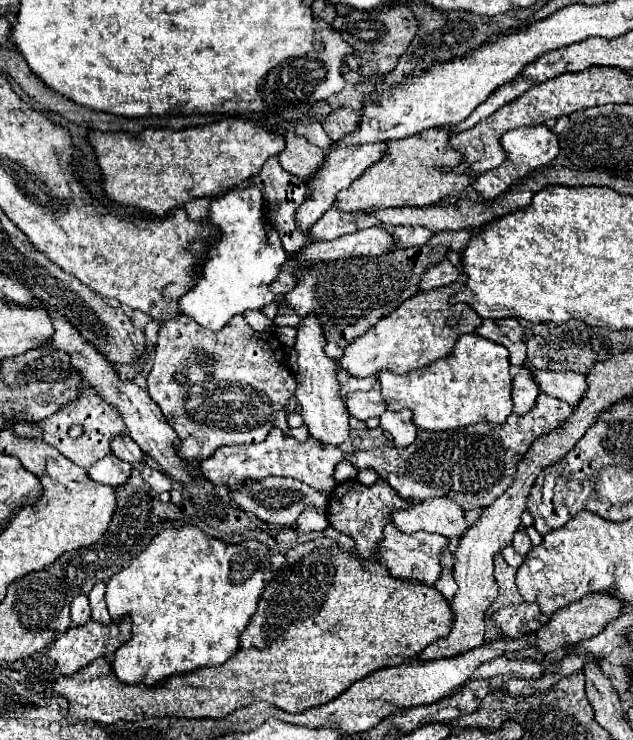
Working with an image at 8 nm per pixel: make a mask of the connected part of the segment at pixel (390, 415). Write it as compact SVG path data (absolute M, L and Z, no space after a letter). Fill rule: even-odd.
M386 410L380 416L380 426L382 430L390 432L396 448L406 448L416 440L418 430L416 430L416 424L412 424L412 414L408 410L400 410L400 412Z

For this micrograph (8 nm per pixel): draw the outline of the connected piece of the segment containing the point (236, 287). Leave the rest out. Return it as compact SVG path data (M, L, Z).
M258 186L232 190L226 196L212 200L208 222L216 226L222 236L206 250L208 258L202 264L196 286L180 298L180 310L208 330L220 330L234 314L262 310L276 298L270 284L276 278L276 272L280 272L286 254L262 208L264 196Z

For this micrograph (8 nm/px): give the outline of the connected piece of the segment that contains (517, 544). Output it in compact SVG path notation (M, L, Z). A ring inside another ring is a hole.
M524 528L516 530L516 534L514 534L514 540L512 540L512 546L516 548L516 552L518 552L520 556L526 556L526 554L528 554L528 550L532 548L532 542L530 542L528 534L524 532Z

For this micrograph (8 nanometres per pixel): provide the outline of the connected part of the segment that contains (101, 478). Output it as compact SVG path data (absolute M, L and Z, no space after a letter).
M110 454L110 456L98 460L96 464L92 464L88 474L98 484L108 484L108 486L118 488L118 486L124 486L128 482L130 470L132 470L132 464Z

